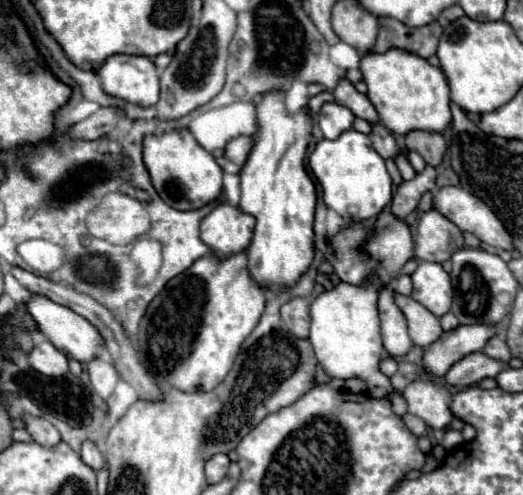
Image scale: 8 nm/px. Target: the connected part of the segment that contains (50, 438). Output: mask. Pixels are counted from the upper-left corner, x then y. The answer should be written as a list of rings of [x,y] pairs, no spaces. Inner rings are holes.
[[[23,415],[21,417],[25,423],[25,429],[29,431],[29,435],[41,443],[41,445],[57,445],[61,441],[59,431],[43,417],[33,417],[33,415]]]

